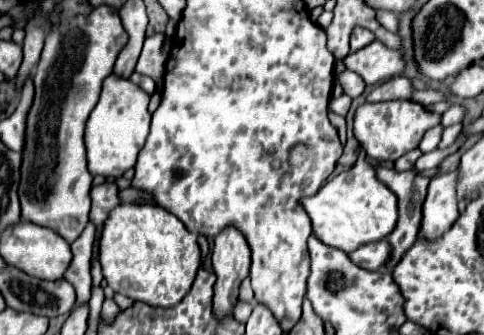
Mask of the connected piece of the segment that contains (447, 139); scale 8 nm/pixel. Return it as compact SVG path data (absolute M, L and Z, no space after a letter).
M460 123L450 125L450 127L444 127L444 131L442 131L442 141L440 141L440 149L450 147L450 145L454 143L454 139L458 137L460 131L462 131L462 125L460 125Z

